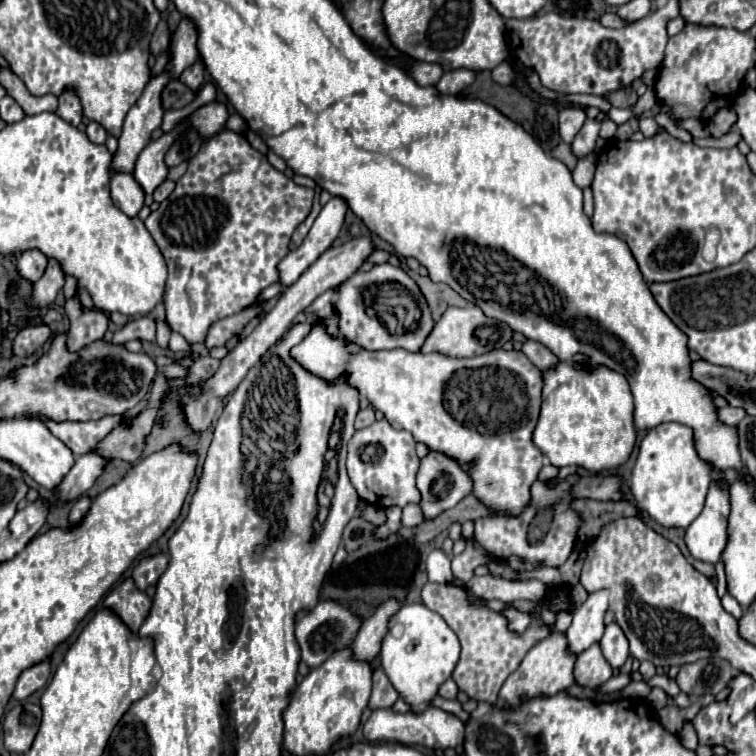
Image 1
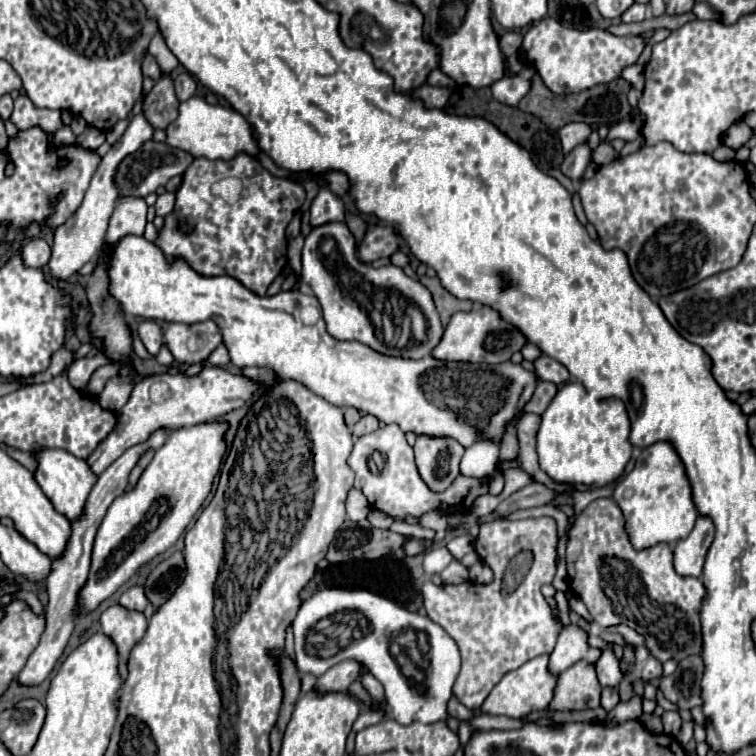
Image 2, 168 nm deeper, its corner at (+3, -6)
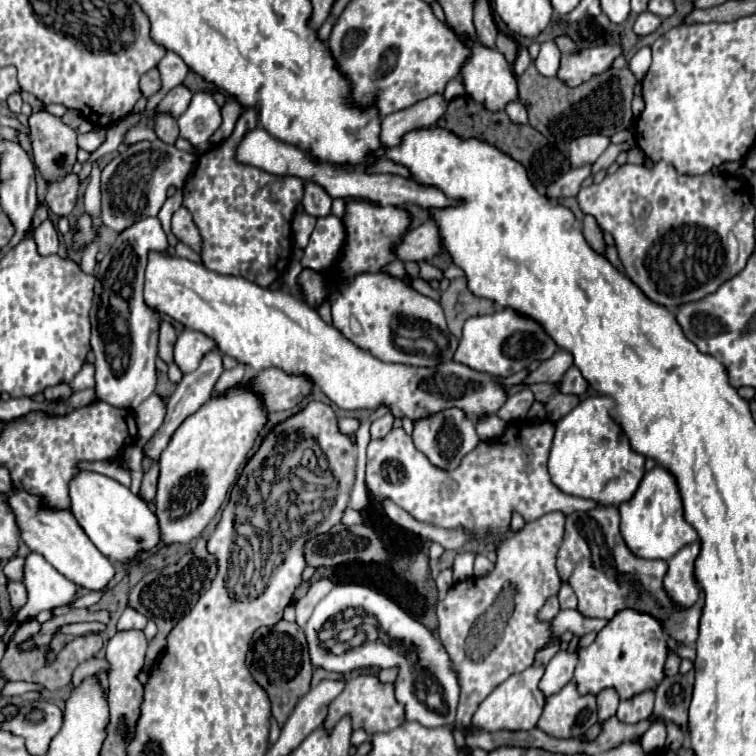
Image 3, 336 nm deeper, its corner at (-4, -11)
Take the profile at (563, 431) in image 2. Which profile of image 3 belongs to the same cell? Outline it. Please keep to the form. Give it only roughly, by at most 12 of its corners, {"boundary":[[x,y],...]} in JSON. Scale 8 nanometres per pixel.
{"boundary":[[586,397],[556,423],[548,471],[576,497],[618,505],[644,475],[610,417]]}

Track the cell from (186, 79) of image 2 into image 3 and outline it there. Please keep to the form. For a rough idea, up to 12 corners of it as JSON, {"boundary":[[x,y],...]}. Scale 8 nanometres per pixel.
{"boundary":[[178,85],[160,101],[156,111],[180,117],[188,109],[192,89]]}

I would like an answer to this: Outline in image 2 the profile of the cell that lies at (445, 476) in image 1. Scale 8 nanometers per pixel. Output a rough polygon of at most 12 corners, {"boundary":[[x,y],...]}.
{"boundary":[[421,434],[419,474],[441,492],[459,474],[465,448],[455,438]]}

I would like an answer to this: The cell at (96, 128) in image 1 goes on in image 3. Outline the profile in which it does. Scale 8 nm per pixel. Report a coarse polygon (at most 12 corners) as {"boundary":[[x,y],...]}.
{"boundary":[[104,129],[78,135],[78,147],[94,153],[104,141]]}

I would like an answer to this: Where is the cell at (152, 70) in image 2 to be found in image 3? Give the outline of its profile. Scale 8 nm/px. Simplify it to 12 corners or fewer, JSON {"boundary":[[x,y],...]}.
{"boundary":[[158,69],[142,75],[140,89],[152,97],[160,89]]}

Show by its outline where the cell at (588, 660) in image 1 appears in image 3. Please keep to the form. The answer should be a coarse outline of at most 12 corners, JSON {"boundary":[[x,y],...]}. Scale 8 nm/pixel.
{"boundary":[[576,681],[546,699],[538,727],[552,737],[584,735],[598,723],[596,695]]}

